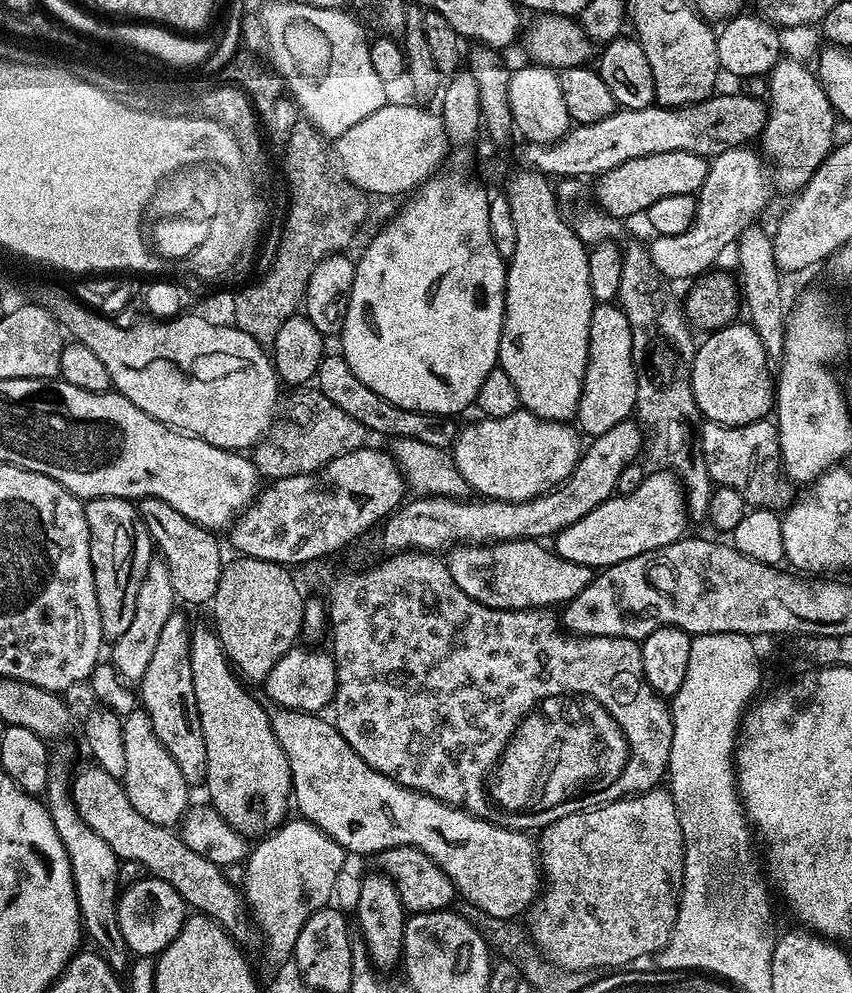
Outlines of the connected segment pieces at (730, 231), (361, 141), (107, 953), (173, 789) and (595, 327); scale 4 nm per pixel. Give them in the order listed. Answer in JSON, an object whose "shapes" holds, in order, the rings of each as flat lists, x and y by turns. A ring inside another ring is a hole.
{"shapes":[[[748,146,731,148,711,157,708,173,696,196,696,217,690,230,653,239,653,244,650,244,652,264,665,281,691,281,703,276,728,247,732,248,739,241,745,228,753,227,755,220,752,219,774,196,774,180,761,153,750,149]],[[386,102,342,135,335,137,332,152,345,181,369,195,407,195,441,169,450,149,439,113,412,104]],[[63,744,56,746,61,746,61,748,53,747,50,752,46,807,52,813,56,833,60,841,64,843,64,849,68,855,68,867,72,870,72,881,76,891,76,901,80,907,83,931,86,933,87,939,89,936,97,944,93,945,104,957,112,971,120,974,123,973,124,967,124,971,129,967,130,953,120,933,116,917,116,901,118,899,116,864,118,865,118,858,104,839,98,834,94,834,94,830,90,830,90,826,86,826,86,822,72,804,70,791,70,773,73,771,72,748,68,744]],[[137,710,123,717,122,746,126,750,126,770,122,783,130,798,130,806,142,814,142,818,152,820,155,824,176,826,184,819,185,812,190,807,188,792,190,785,182,778,182,770,174,763,174,758,162,746,158,734,154,732,154,722,147,712]],[[615,303,596,304,590,318,588,365,575,423,585,437,595,438,606,434,606,430,614,430,618,422,629,419,635,406,636,367,632,361,630,322,626,322,626,314]]]}

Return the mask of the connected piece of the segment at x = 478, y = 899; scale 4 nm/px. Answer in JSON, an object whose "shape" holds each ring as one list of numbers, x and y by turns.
{"shape":[[272,706,268,708,268,717,274,738,278,738,290,762,295,811,297,808,303,819,309,820,334,842,341,844,345,853,379,854,387,848,414,846,425,852,452,879,461,897,465,896,474,907,485,912,485,917,494,920,519,917,519,912,527,913,536,903,542,891,542,869,538,844,533,837,531,840,524,832,491,824,484,816,473,816,462,808,424,792,415,792,413,788,394,782,389,776,383,776,351,748,331,719,323,720,323,715]]}

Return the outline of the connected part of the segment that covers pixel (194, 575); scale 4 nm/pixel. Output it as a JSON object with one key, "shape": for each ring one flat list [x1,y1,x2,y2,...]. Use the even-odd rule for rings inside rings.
{"shape":[[149,499,147,504,152,511,146,516,152,543,159,559,169,568,170,586,173,587,175,599,180,602,185,600,188,604,211,605,222,571,217,533,195,524,190,518,186,518,186,514,178,514,178,510,174,510,174,506,164,500]]}

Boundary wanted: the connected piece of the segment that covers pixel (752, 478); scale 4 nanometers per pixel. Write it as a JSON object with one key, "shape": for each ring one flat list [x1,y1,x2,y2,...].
{"shape":[[771,419,733,425,708,422,703,426,705,428,698,432,698,447,704,453,708,473,717,485,738,490,752,506,783,505,789,499,782,479,780,433]]}

